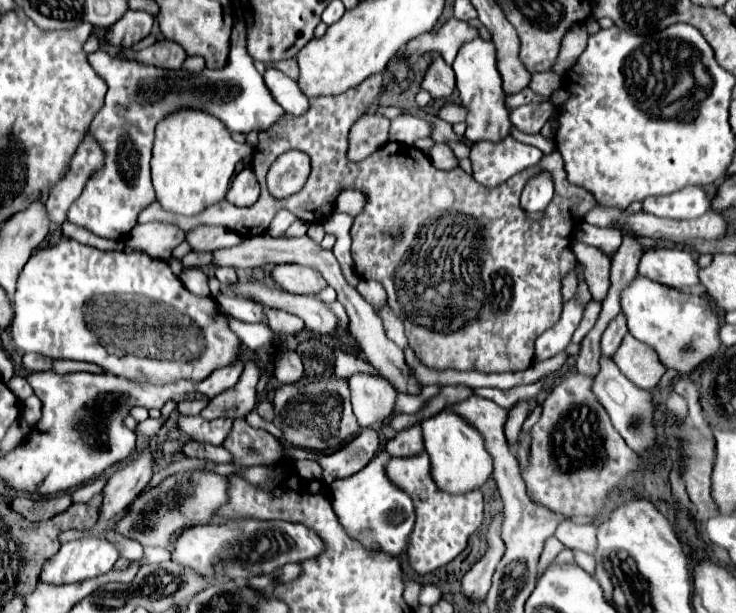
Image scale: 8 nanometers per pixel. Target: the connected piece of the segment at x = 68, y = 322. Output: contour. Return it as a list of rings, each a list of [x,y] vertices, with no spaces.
[[[62,237],[54,247],[36,251],[22,269],[14,295],[10,333],[12,347],[20,353],[32,351],[52,359],[88,361],[100,365],[108,373],[152,383],[176,379],[202,381],[214,369],[236,361],[240,339],[230,331],[224,317],[226,315],[220,313],[212,297],[188,293],[162,259],[150,259],[144,253],[100,251]]]

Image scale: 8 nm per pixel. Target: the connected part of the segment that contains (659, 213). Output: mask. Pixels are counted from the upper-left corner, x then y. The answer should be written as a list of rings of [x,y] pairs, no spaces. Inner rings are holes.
[[[684,187],[670,195],[646,197],[642,209],[662,219],[690,221],[710,211],[710,199],[700,187]]]

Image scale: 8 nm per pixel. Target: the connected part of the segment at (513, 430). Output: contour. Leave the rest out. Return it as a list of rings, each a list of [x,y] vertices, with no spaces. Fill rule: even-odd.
[[[524,399],[524,401],[518,401],[510,411],[508,411],[508,421],[506,421],[506,437],[508,437],[508,443],[516,443],[518,437],[520,437],[520,429],[522,429],[522,423],[524,419],[530,415],[530,401]]]

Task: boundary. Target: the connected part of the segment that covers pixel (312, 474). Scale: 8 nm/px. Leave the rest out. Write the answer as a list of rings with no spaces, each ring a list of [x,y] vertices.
[[[296,461],[296,471],[304,479],[320,479],[320,475],[322,475],[320,465],[314,463],[314,461]]]

